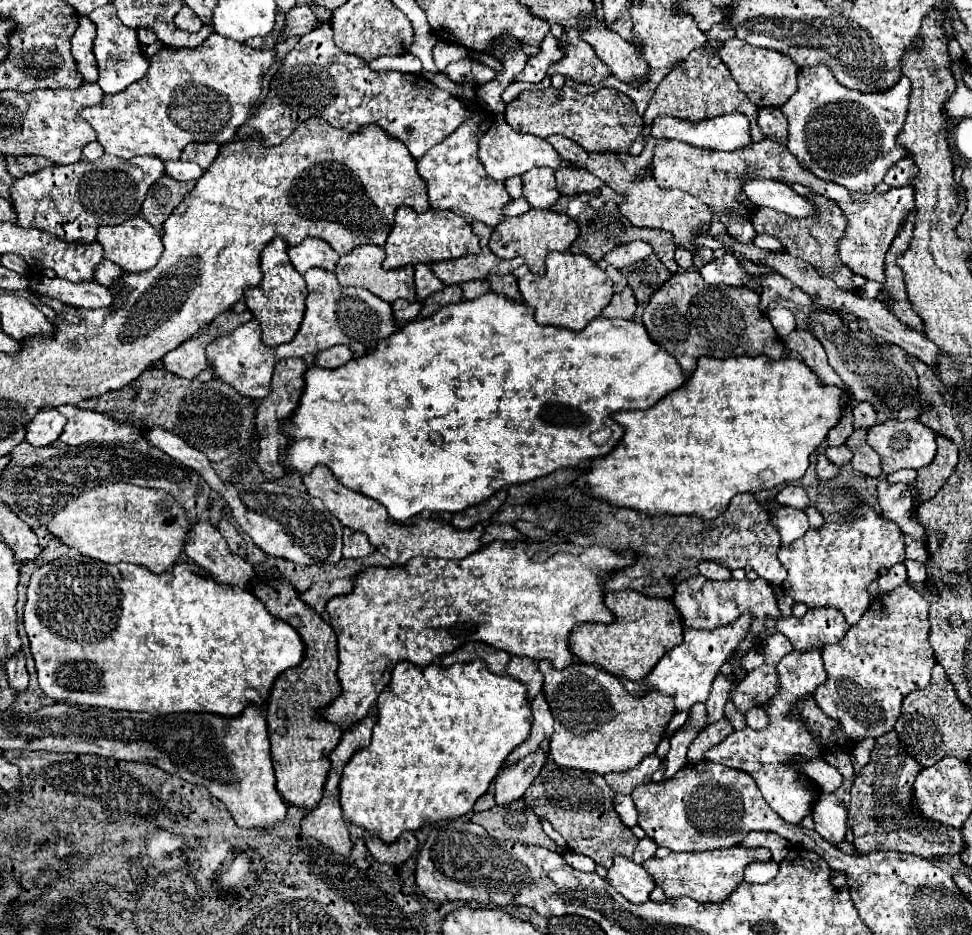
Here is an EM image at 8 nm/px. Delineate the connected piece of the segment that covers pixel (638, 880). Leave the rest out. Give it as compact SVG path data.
M615 856L607 872L607 882L633 904L645 904L655 888L653 878L639 864L623 856Z

